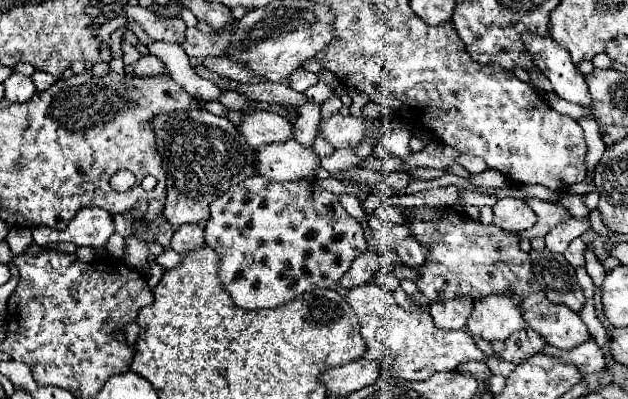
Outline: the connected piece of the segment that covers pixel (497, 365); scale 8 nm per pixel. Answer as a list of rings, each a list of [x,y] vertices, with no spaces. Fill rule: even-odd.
[[[475,338],[475,344],[483,350],[483,354],[485,354],[485,364],[491,368],[493,375],[508,377],[509,374],[513,372],[515,364],[511,364],[511,362],[507,362],[507,360],[499,360],[499,358],[495,356],[493,346],[491,346],[490,342],[485,342],[485,340],[481,340],[481,338]]]

